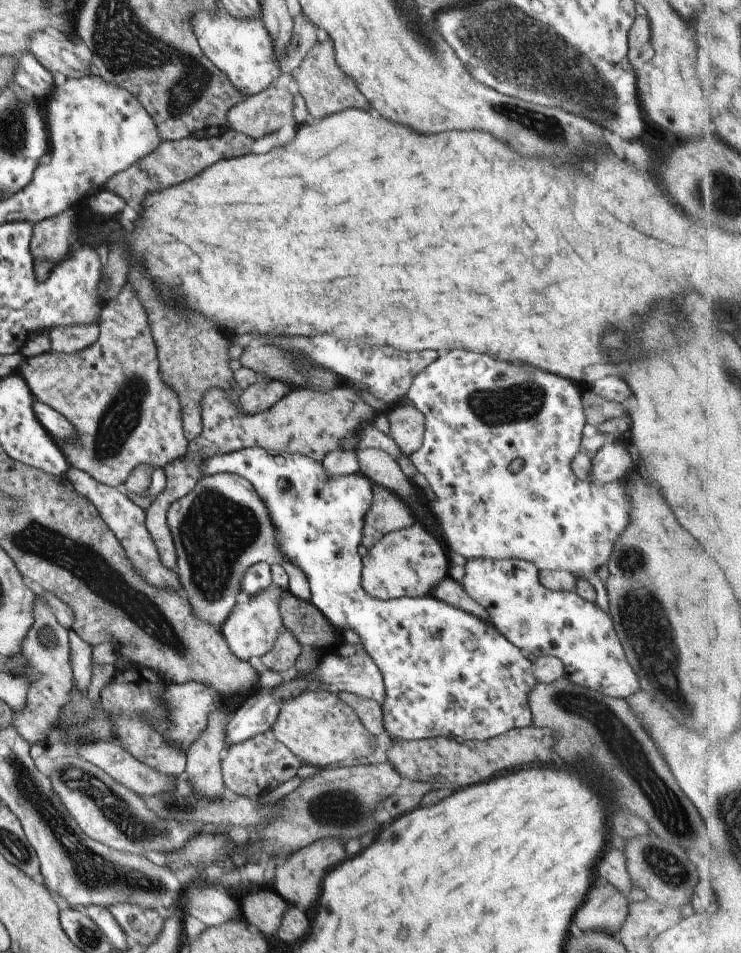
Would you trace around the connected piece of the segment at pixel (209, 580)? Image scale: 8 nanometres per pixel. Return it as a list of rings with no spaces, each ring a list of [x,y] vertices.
[[[218,473],[200,478],[200,482],[190,494],[186,494],[168,508],[167,522],[177,552],[175,571],[182,584],[181,592],[190,602],[192,614],[200,618],[200,622],[206,622],[208,626],[219,630],[241,599],[240,588],[244,572],[260,561],[266,561],[270,565],[285,565],[287,562],[276,542],[276,530],[272,526],[272,518],[268,514],[264,498],[260,498],[252,482],[238,473]]]

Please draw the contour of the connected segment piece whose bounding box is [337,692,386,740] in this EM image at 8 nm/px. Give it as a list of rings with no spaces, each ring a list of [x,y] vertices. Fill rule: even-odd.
[[[339,692],[337,695],[344,704],[348,704],[356,712],[360,722],[372,736],[378,740],[385,738],[384,712],[382,712],[382,705],[379,702],[349,692]]]

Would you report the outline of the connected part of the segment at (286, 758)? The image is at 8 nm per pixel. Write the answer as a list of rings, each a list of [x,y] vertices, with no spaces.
[[[271,730],[256,734],[234,746],[227,746],[220,754],[220,766],[223,783],[229,793],[246,798],[267,795],[294,778],[298,768],[303,765],[301,760],[282,742],[276,740]]]

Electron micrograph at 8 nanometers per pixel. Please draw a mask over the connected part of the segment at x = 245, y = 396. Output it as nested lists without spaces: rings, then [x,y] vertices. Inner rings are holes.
[[[260,378],[256,384],[240,391],[237,398],[242,414],[260,414],[268,411],[276,402],[284,398],[292,387],[285,382]]]

